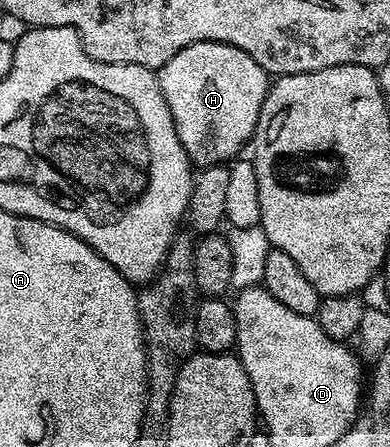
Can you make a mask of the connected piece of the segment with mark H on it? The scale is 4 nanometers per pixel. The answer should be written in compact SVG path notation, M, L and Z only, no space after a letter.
M193 43L188 49L180 49L172 61L157 68L158 84L164 93L164 101L172 113L180 145L188 153L191 164L199 168L229 164L239 154L242 146L254 138L254 130L264 105L264 97L270 92L271 76L244 49L236 49L227 43Z

